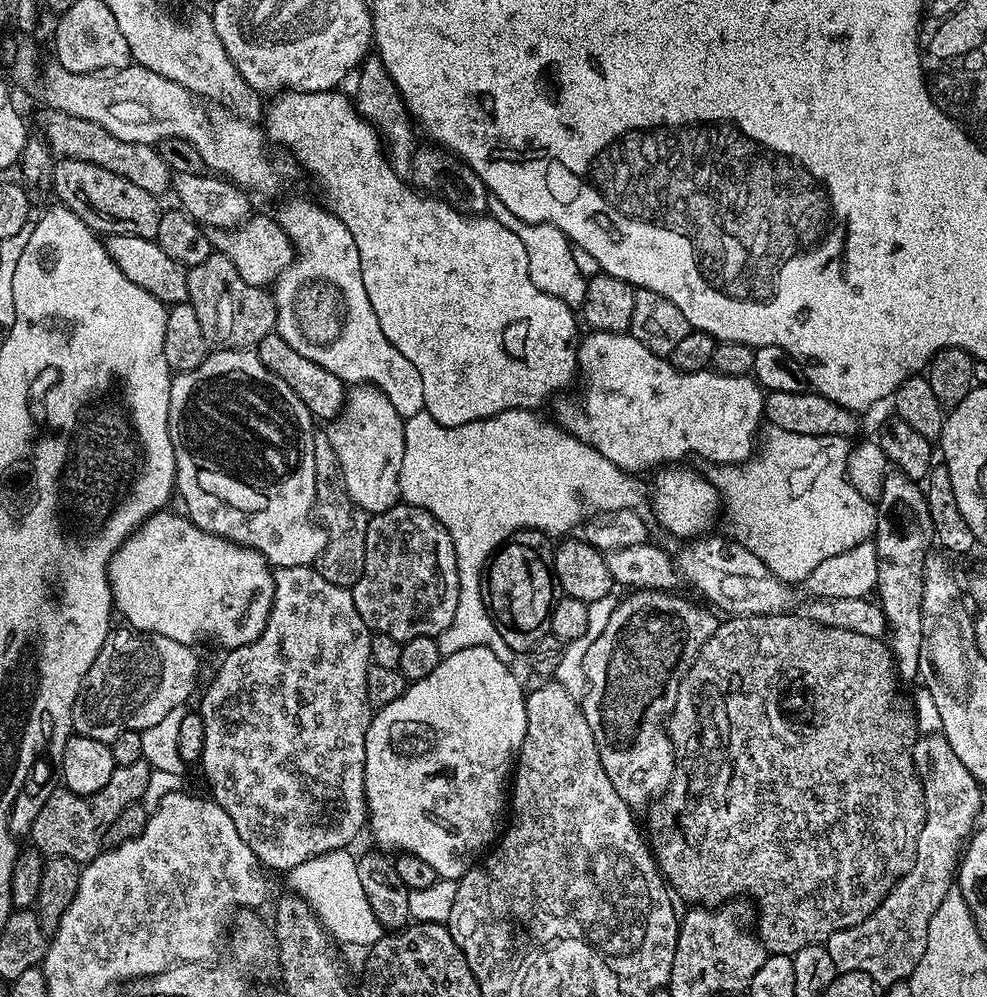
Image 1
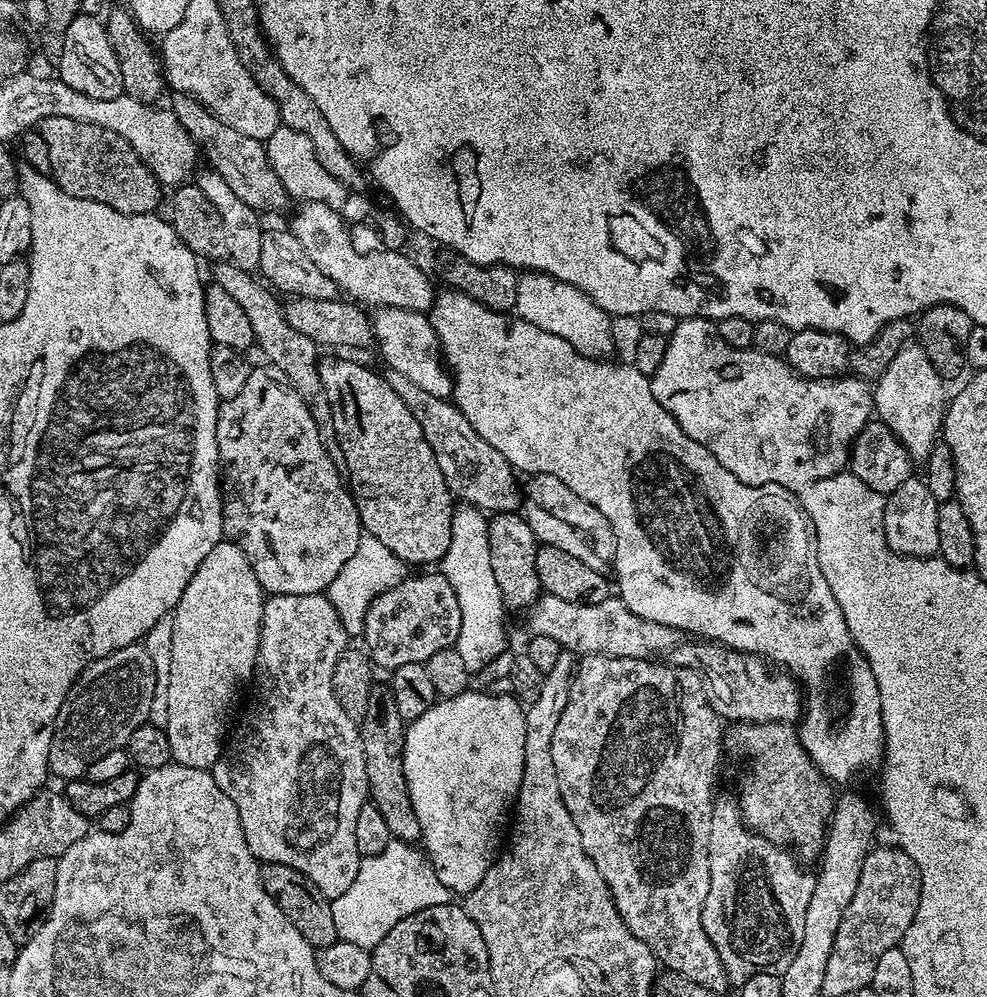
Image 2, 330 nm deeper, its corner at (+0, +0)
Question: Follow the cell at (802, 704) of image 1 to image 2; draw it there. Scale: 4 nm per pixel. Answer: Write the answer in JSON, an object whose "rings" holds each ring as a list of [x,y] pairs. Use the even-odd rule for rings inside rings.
{"rings":[[[783,719],[759,724],[733,723],[726,732],[726,748],[749,760],[748,773],[740,784],[741,820],[771,844],[787,846],[801,861],[815,861],[824,851],[834,788],[800,745],[797,725],[790,723]]]}

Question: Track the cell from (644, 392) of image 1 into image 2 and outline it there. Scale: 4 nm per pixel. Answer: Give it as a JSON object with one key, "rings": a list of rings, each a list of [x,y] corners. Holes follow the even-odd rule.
{"rings":[[[703,316],[681,319],[667,337],[662,364],[650,378],[654,398],[682,426],[684,434],[706,446],[738,482],[750,486],[777,484],[803,490],[816,480],[845,471],[856,437],[869,427],[868,419],[874,416],[874,392],[869,381],[851,374],[834,380],[807,380],[792,371],[781,357],[727,344],[716,328]]]}

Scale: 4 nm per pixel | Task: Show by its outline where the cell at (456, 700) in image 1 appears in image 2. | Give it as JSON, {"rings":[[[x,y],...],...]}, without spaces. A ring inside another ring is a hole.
{"rings":[[[469,690],[457,696],[437,699],[436,703],[430,706],[430,710],[426,710],[416,720],[411,721],[404,730],[402,770],[406,774],[406,786],[410,790],[410,802],[414,802],[414,814],[418,814],[422,848],[433,865],[434,874],[438,876],[438,881],[442,882],[442,885],[448,888],[452,894],[473,892],[478,886],[478,882],[482,882],[482,878],[486,878],[490,866],[498,859],[498,853],[502,848],[500,835],[503,832],[505,835],[506,825],[510,820],[510,806],[515,805],[516,795],[520,793],[522,786],[524,759],[526,758],[526,718],[524,717],[526,708],[515,695],[507,695],[499,696],[496,692]]]}

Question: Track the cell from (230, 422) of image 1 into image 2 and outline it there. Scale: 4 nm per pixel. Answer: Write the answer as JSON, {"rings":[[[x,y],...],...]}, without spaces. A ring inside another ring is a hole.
{"rings":[[[265,363],[264,368],[253,367],[252,373],[246,378],[246,384],[238,394],[228,399],[220,400],[220,409],[216,415],[216,441],[218,442],[218,458],[220,467],[218,469],[220,495],[220,509],[224,519],[224,536],[231,543],[236,544],[246,554],[258,582],[264,587],[265,593],[274,596],[285,596],[286,594],[314,594],[323,593],[338,578],[342,566],[354,558],[362,539],[362,525],[360,512],[356,508],[356,500],[351,491],[346,487],[342,479],[341,469],[338,467],[334,456],[326,450],[326,446],[319,438],[318,426],[311,416],[311,410],[306,402],[302,400],[298,391],[291,385],[286,374],[275,364]]]}

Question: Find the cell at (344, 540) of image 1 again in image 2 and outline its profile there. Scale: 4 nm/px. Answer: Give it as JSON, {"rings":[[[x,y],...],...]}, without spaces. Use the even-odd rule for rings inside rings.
{"rings":[[[225,260],[225,262],[220,262],[215,266],[212,274],[213,281],[222,286],[234,298],[235,302],[246,311],[246,318],[249,318],[251,329],[254,330],[255,345],[265,356],[263,359],[282,369],[291,385],[306,402],[311,410],[311,416],[318,426],[319,438],[326,446],[326,450],[333,456],[339,455],[340,443],[337,442],[336,431],[334,430],[333,414],[330,410],[329,400],[322,390],[321,378],[317,370],[320,361],[320,354],[317,354],[319,352],[318,346],[308,335],[304,335],[301,331],[290,326],[284,317],[281,305],[278,306],[273,294],[258,284],[251,273],[244,272],[235,264]]]}

